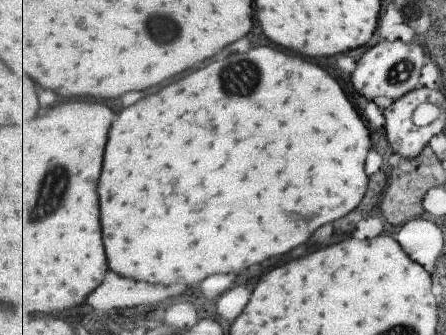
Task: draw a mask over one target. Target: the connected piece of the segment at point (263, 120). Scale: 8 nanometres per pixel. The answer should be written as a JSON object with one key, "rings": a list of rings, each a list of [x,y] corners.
{"rings":[[[260,46],[246,54],[232,54],[222,62],[200,68],[182,82],[162,88],[158,94],[140,100],[132,108],[124,108],[116,124],[112,126],[108,156],[104,160],[104,176],[100,180],[104,244],[108,244],[108,260],[112,264],[112,270],[120,276],[150,284],[184,282],[186,286],[198,286],[210,274],[242,274],[268,258],[288,254],[296,246],[308,242],[320,226],[344,218],[363,202],[371,183],[369,174],[366,174],[367,167],[364,168],[368,152],[372,148],[370,136],[372,134],[366,122],[348,100],[340,82],[318,64],[312,64],[310,60],[304,60],[300,56]]]}

